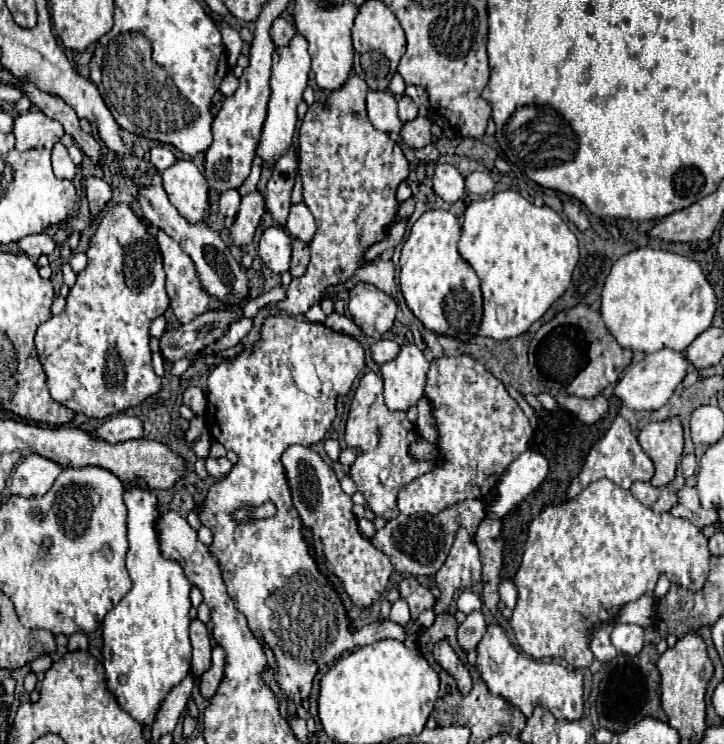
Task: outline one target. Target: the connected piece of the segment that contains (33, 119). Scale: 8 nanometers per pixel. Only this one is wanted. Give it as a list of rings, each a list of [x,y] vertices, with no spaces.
[[[30,109],[28,113],[16,117],[14,135],[18,151],[40,149],[40,147],[50,151],[64,135],[64,129],[58,121],[48,119],[40,109]]]

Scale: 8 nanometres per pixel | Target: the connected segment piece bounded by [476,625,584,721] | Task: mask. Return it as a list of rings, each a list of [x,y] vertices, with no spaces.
[[[488,625],[482,641],[478,643],[476,669],[486,681],[492,695],[500,695],[516,705],[526,717],[532,715],[536,705],[546,707],[556,719],[578,721],[582,717],[582,673],[578,669],[566,669],[554,661],[538,661],[520,653],[506,637],[500,625]]]

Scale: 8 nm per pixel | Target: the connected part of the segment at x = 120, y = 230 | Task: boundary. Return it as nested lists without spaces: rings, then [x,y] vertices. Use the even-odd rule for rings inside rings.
[[[116,203],[100,221],[88,245],[88,265],[78,273],[76,285],[68,293],[64,313],[50,317],[38,327],[36,349],[48,377],[48,389],[56,403],[84,413],[86,417],[108,417],[160,391],[160,377],[152,369],[148,347],[148,325],[170,307],[166,293],[166,275],[156,237],[148,233],[148,221],[138,217],[130,205]]]

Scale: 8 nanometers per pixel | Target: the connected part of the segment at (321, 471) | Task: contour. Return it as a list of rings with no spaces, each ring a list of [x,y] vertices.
[[[302,445],[288,447],[282,455],[282,463],[292,489],[294,507],[304,525],[314,531],[316,555],[322,557],[326,567],[342,579],[352,603],[362,607],[372,605],[386,589],[394,569],[390,559],[360,535],[358,519],[352,513],[352,499],[340,489],[334,469],[324,463],[314,449]]]

